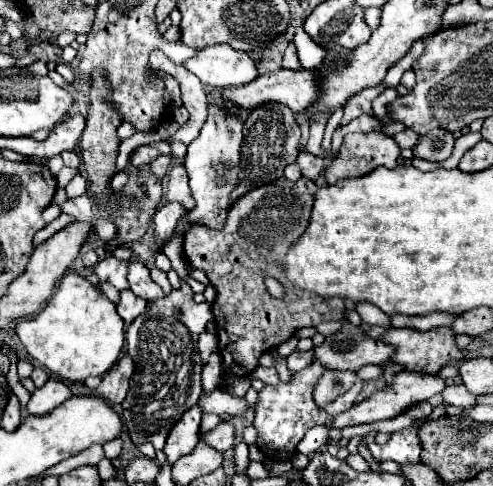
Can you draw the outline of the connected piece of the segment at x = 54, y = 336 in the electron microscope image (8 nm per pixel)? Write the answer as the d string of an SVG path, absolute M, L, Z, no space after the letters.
M67 274L61 280L53 298L47 302L47 306L35 318L19 320L15 332L29 356L33 356L45 368L49 368L55 376L69 382L85 380L87 376L103 376L117 362L121 348L125 344L125 322L119 318L115 304L109 302L101 290L97 290L79 274Z

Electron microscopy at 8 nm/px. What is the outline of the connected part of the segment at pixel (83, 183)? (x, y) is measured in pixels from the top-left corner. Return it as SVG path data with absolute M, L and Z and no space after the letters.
M77 174L65 187L68 198L76 198L86 194L87 190L87 179Z

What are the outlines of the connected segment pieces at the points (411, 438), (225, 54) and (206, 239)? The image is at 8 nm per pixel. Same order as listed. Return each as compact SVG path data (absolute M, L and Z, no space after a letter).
M445 404L441 406L435 406L431 416L423 418L423 420L415 420L415 424L399 430L399 432L393 432L391 440L385 444L385 446L377 446L375 442L369 442L369 450L373 452L373 456L377 460L393 460L401 466L413 466L413 464L419 464L421 462L422 446L419 436L417 436L417 426L419 424L425 424L427 420L437 420L437 418L443 418L447 416L445 412Z
M217 44L201 48L193 58L185 60L183 66L193 72L203 84L215 86L219 90L231 86L243 86L257 78L253 60L231 46Z
M277 178L277 182L269 182L237 198L223 230L191 224L185 232L185 258L193 268L203 270L217 290L213 314L219 336L219 354L223 358L223 374L227 376L247 376L245 370L251 372L257 368L257 358L265 350L289 340L299 328L345 318L341 298L325 300L297 290L293 284L285 288L283 298L273 298L263 284L267 276L281 274L281 268L277 266L281 260L279 256L285 256L289 244L307 228L315 192L317 184L309 178L299 178L297 182Z

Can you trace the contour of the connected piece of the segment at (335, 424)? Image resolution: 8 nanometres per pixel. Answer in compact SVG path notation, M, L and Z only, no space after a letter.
M399 372L395 378L393 378L393 386L391 388L383 388L379 392L375 392L371 398L351 406L349 410L341 412L341 414L335 414L331 416L327 428L335 428L335 430L343 430L345 426L355 426L355 424L365 424L365 422L377 422L377 420L389 420L389 418L395 418L399 416L403 410L407 410L409 406L417 404L417 402L423 402L427 398L431 398L433 394L441 392L445 388L445 382L437 376L427 376L427 374L419 374L419 372Z

